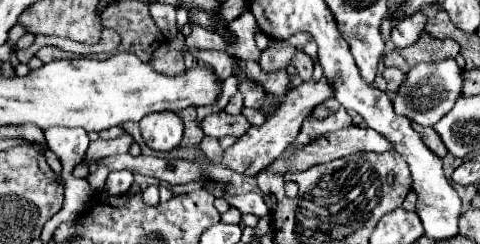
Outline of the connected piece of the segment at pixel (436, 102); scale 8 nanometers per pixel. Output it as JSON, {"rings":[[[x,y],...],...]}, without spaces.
{"rings":[[[445,58],[439,62],[419,62],[415,64],[407,76],[401,88],[391,94],[391,104],[395,114],[405,116],[411,122],[417,122],[421,126],[433,126],[441,116],[445,116],[455,100],[461,96],[463,88],[463,70],[457,66],[455,58]]]}

